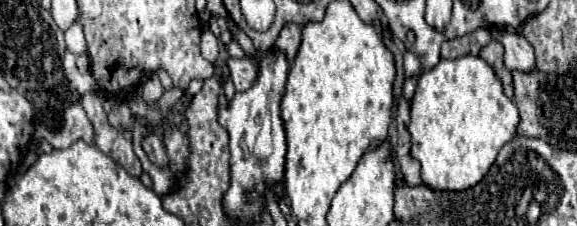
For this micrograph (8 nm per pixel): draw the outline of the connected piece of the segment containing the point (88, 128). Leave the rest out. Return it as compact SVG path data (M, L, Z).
M79 102L65 106L63 110L65 124L58 132L48 132L43 125L35 126L34 138L37 143L45 138L53 144L53 148L67 148L77 140L85 140L87 144L93 144L93 126Z

